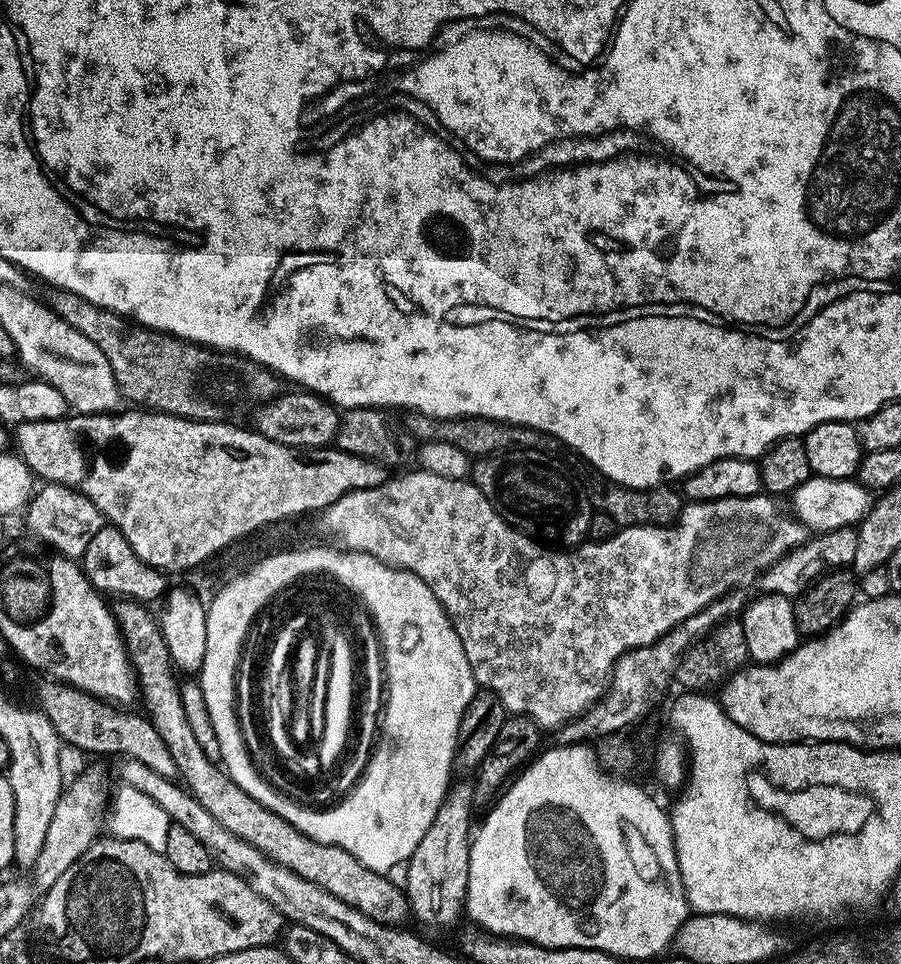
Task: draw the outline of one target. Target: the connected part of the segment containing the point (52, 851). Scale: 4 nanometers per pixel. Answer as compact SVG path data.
M92 764L82 771L73 781L65 787L61 793L51 818L50 827L47 830L46 842L43 843L42 852L30 866L32 872L32 884L38 892L48 891L54 884L77 861L92 841L100 835L100 822L104 820L106 804L100 801L98 794L104 788L104 768L100 764Z

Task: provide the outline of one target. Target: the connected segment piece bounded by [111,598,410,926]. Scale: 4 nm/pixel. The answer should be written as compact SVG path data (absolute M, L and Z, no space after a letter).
M120 598L115 603L111 605L112 616L116 620L116 625L120 628L120 635L124 638L124 649L128 651L128 659L132 661L132 669L136 672L138 692L142 697L142 704L144 700L146 708L144 710L148 719L152 722L154 730L158 730L162 742L166 742L166 750L170 750L170 758L174 758L174 766L183 787L191 792L194 799L202 802L202 806L206 810L210 810L210 814L214 814L214 818L218 818L218 822L222 822L222 826L226 826L226 830L230 830L232 834L242 838L244 842L250 842L250 846L262 850L262 854L266 854L266 858L294 870L294 874L302 874L302 878L309 879L316 886L322 886L322 890L330 890L330 894L334 894L334 898L342 898L342 902L354 906L362 914L366 914L378 922L397 926L403 925L405 923L404 919L409 919L410 916L408 893L397 881L396 885L394 881L388 880L392 878L389 878L385 873L375 872L366 866L362 866L362 862L358 862L358 858L354 858L354 854L342 850L337 844L323 844L314 838L310 838L305 832L298 830L290 822L286 822L286 818L271 812L266 806L255 801L250 794L246 794L246 791L240 789L231 780L228 773L217 761L211 760L204 753L202 746L198 746L198 738L194 738L194 730L190 730L190 722L186 720L186 710L182 710L180 684L178 679L176 680L178 672L172 663L170 650L167 649L166 638L163 637L160 630L159 619L155 615L152 617L144 609L147 607L136 599Z

